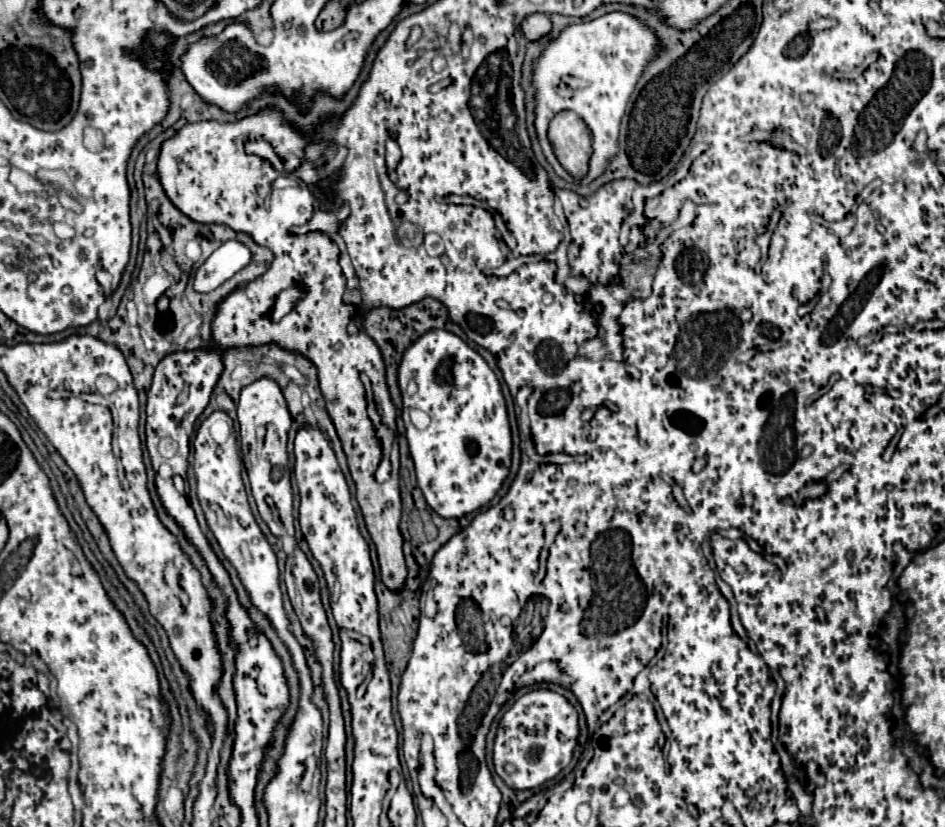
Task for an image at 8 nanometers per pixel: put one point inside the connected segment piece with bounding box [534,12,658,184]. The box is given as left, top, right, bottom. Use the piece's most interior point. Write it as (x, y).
(591, 68)

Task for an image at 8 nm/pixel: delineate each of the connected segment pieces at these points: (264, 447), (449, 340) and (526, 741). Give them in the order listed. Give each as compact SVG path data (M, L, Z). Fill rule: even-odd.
M260 378L242 390L238 402L238 422L242 442L241 457L250 478L250 488L258 504L258 512L274 536L294 536L293 492L286 452L286 440L288 430L292 426L292 418L286 408L282 390L274 380Z
M428 330L402 352L402 360L398 366L398 386L402 392L402 406L404 406L402 420L406 426L410 456L414 460L418 486L428 506L442 518L462 518L486 506L502 488L512 464L512 432L510 432L506 402L502 396L500 382L492 372L492 368L476 350L472 350L456 334L448 330ZM442 362L450 362L450 374L452 374L450 382L438 382L436 378L436 370ZM412 408L422 410L430 416L428 428L418 430L410 422ZM468 444L476 444L476 452L470 452Z
M552 690L528 692L508 712L514 712L514 716L510 716L512 722L504 722L498 726L496 744L500 744L500 750L508 748L510 756L498 758L496 748L494 748L496 772L502 776L502 780L510 788L516 788L516 790L538 788L540 784L544 784L546 780L552 780L562 768L570 764L574 746L580 734L578 712L562 694L552 692ZM504 764L512 764L514 772L506 772Z

